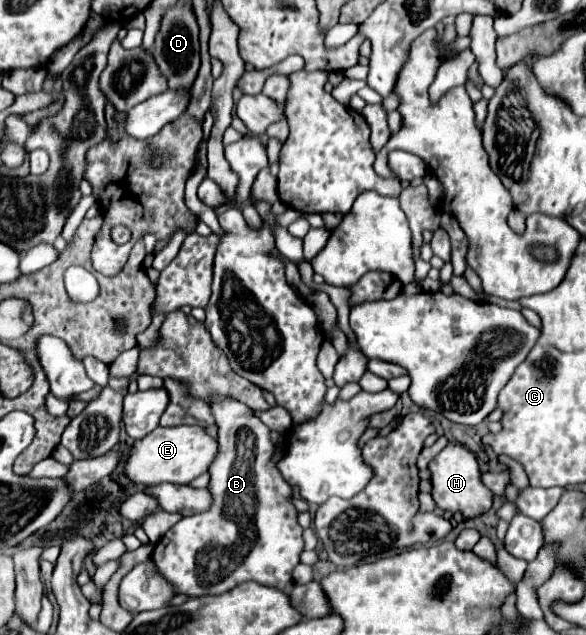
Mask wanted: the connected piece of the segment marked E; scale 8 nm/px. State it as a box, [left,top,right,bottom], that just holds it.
[125,426,217,484]

